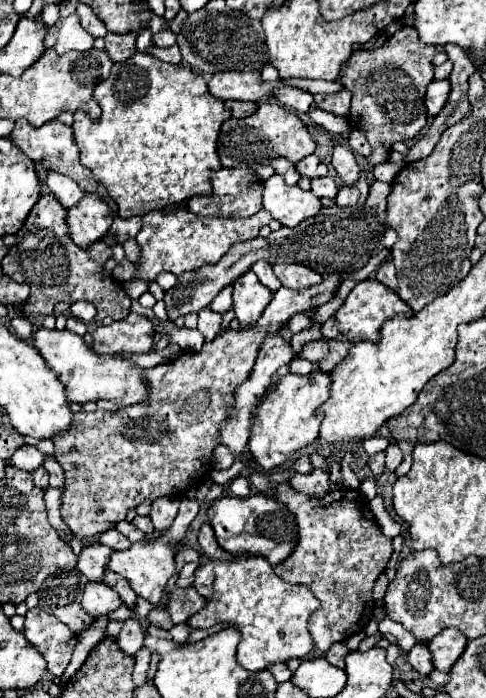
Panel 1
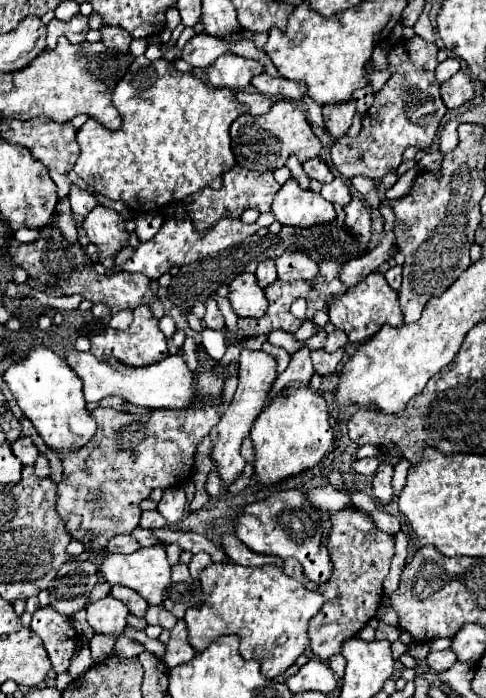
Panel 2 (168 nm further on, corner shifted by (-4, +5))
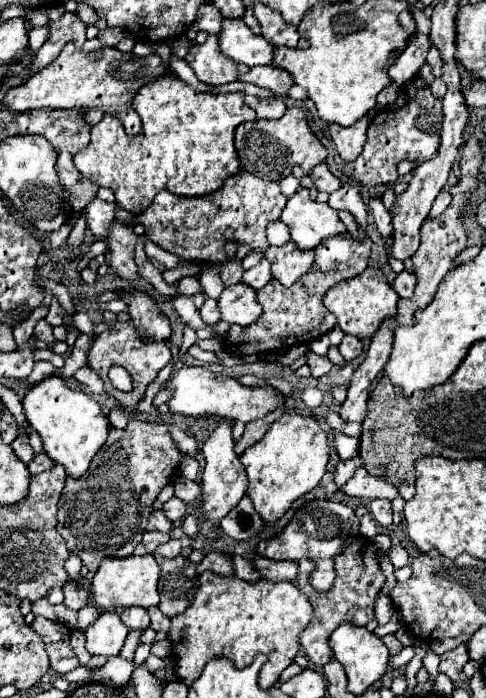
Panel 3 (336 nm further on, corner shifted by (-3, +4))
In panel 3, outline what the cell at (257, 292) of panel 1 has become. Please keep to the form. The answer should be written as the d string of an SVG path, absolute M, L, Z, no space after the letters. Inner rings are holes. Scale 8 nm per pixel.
M245 283L225 287L225 291L219 297L219 311L221 311L221 321L235 323L241 327L251 325L261 317L257 295Z

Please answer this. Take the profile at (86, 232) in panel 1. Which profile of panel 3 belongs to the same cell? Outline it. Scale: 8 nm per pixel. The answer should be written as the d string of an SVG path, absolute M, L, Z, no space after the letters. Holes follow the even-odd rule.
M113 223L111 225L111 235L107 237L109 249L111 249L111 267L113 271L127 281L137 281L139 279L139 269L135 265L135 245L137 245L137 235L131 227Z

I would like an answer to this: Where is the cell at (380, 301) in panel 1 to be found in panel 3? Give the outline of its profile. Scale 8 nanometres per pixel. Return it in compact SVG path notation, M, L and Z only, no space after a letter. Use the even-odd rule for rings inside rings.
M369 265L363 273L355 275L353 279L347 279L345 283L339 283L335 287L331 287L325 297L323 297L323 305L335 313L337 317L337 325L349 333L349 335L355 335L359 339L363 337L373 337L375 331L379 329L379 325L385 321L385 319L391 319L395 317L397 313L397 301L399 301L399 295L393 291L393 287L387 283L385 275L381 273L379 267L373 267Z

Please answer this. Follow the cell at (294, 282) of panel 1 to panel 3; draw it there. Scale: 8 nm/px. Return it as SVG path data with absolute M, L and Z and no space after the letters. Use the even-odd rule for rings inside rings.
M289 241L283 247L269 247L265 251L265 259L271 263L273 277L285 285L291 287L303 273L309 271L313 263L313 251L299 251L293 241Z

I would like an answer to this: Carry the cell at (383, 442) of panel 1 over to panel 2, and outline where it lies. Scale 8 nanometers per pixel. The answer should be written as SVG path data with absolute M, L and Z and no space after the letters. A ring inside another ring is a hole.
M374 456L374 458L362 458L362 460L358 460L356 464L354 464L354 470L358 472L358 474L368 474L368 476L372 476L374 472L376 472L376 468L378 468L378 458Z

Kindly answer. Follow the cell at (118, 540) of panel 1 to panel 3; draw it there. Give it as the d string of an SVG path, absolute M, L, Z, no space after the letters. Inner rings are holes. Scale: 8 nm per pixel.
M171 539L169 543L161 545L161 547L157 549L157 553L161 553L163 557L179 557L179 555L181 555L181 541Z

